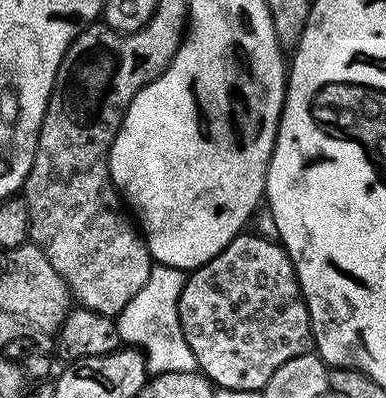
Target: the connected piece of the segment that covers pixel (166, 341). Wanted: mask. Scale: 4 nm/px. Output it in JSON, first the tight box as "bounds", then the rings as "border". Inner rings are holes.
{"bounds":[115,265,198,375],"border":[[[155,265],[145,287],[141,288],[115,317],[122,343],[141,350],[149,375],[193,372],[198,368],[195,355],[192,354],[191,347],[184,342],[183,332],[180,330],[178,304],[184,284],[185,275],[181,269]]]}

